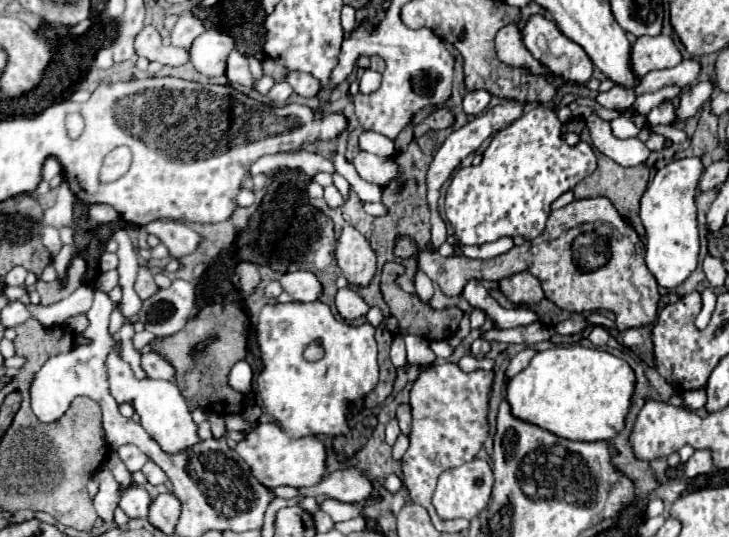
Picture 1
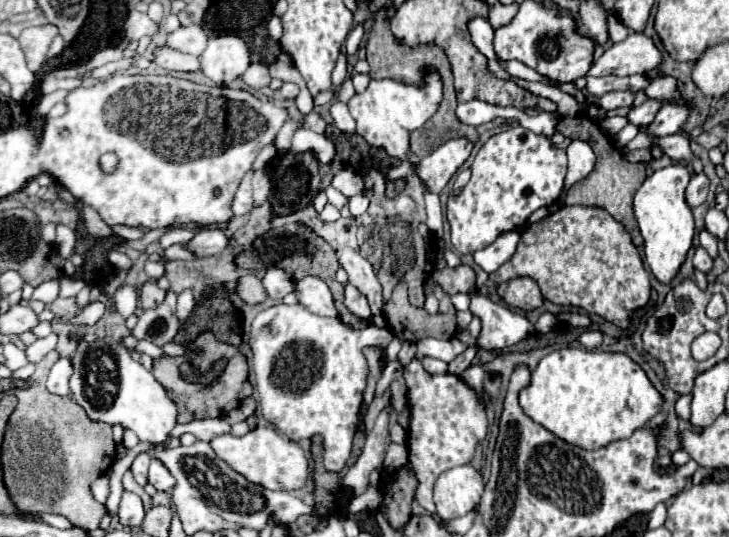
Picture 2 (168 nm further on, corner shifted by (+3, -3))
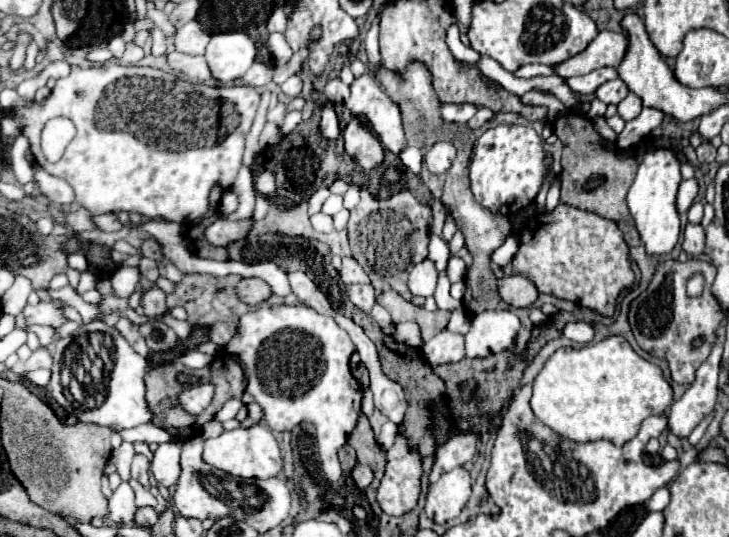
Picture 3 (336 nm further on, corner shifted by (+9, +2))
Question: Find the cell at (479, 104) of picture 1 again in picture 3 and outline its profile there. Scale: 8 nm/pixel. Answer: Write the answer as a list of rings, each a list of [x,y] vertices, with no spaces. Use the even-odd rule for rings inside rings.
[[[443,105],[441,107],[441,117],[447,121],[447,123],[467,123],[475,113],[477,113],[477,105]]]

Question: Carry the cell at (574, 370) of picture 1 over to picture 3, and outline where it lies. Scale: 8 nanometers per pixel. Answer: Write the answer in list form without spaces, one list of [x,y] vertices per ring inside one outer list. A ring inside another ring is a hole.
[[[607,337],[599,343],[573,349],[563,347],[557,349],[539,375],[533,381],[533,395],[531,395],[531,409],[535,417],[551,427],[561,437],[575,441],[575,443],[587,443],[587,441],[599,441],[609,439],[615,445],[623,445],[629,439],[633,439],[639,431],[639,425],[643,419],[651,415],[661,415],[671,405],[673,391],[669,383],[663,379],[661,369],[643,357],[639,357],[631,345],[623,337]]]

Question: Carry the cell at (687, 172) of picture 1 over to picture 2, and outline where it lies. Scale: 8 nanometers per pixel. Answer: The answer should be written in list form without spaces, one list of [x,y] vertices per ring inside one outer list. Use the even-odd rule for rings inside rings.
[[[675,164],[655,170],[651,176],[645,178],[641,188],[635,192],[633,210],[645,240],[645,260],[651,272],[655,274],[655,278],[663,284],[669,284],[675,278],[693,242],[695,222],[693,222],[693,212],[685,202],[685,188],[689,180],[691,180],[689,170],[683,164]]]

